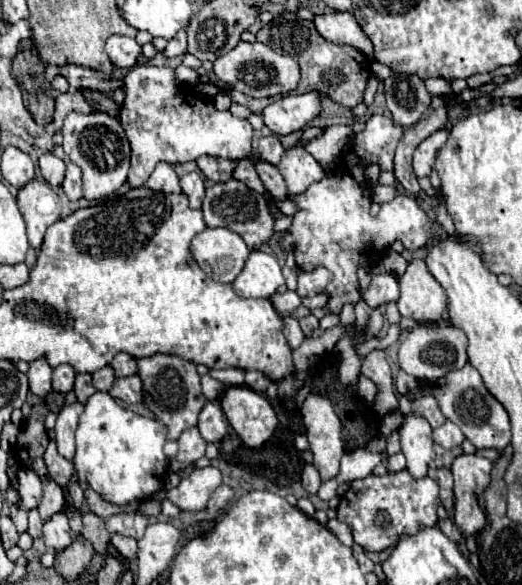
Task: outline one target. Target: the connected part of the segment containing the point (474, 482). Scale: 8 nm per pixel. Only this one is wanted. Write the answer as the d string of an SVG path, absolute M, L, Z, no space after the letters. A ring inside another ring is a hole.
M459 455L453 461L455 475L455 523L463 535L477 535L485 527L485 513L479 507L479 495L491 481L493 461L477 455Z

